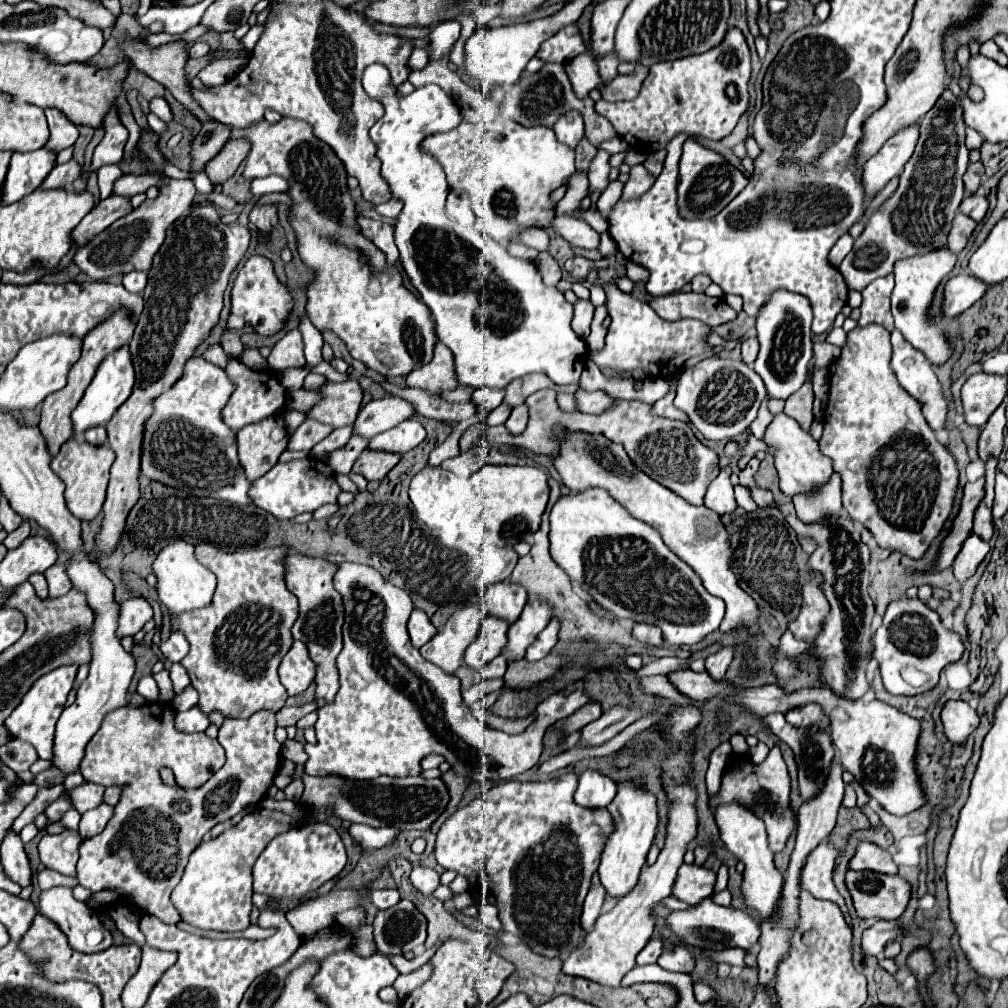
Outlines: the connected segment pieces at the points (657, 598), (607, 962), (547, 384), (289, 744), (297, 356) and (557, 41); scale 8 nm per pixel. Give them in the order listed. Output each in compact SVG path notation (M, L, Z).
M589 488L581 494L559 496L557 504L551 508L549 540L553 560L569 574L571 580L579 582L601 608L613 612L617 618L629 618L635 622L659 626L667 644L695 644L709 632L717 630L721 620L725 618L723 600L709 596L709 592L703 588L701 578L663 544L659 532L649 524L629 516L629 512L601 488Z
M699 704L693 706L681 706L673 712L669 718L667 730L679 742L681 750L671 752L669 758L663 764L663 778L665 778L665 788L671 798L671 808L669 808L669 824L667 824L667 842L661 848L661 854L657 862L649 868L643 868L637 886L623 898L617 900L613 910L603 914L593 930L585 936L585 940L569 954L569 958L563 962L563 972L569 976L583 976L589 978L597 984L617 988L623 980L623 976L635 966L635 956L645 948L653 934L655 920L651 916L653 906L671 894L671 886L675 882L677 870L683 864L683 854L687 852L687 844L695 838L697 834L697 812L695 812L695 790L687 784L689 778L689 752L693 750L693 728L699 724L701 712Z
M529 374L529 376L523 376L523 378L517 378L513 380L507 388L505 388L505 398L503 402L511 408L515 408L517 404L523 404L527 396L531 396L531 392L537 392L541 388L553 388L555 392L575 392L577 390L577 384L571 384L571 386L557 386L553 384L547 376L543 374Z
M287 740L283 744L283 756L289 758L289 760L293 760L295 764L303 764L307 760L307 754L303 750L303 744L299 744L297 740Z
M295 328L295 330L287 332L274 345L268 358L274 358L274 369L276 371L283 371L291 367L303 367L303 364L306 364L303 348L301 332Z
M569 24L561 28L555 36L545 40L537 52L539 58L547 62L569 62L573 56L581 54L585 50L585 44L579 36L579 30L575 24Z

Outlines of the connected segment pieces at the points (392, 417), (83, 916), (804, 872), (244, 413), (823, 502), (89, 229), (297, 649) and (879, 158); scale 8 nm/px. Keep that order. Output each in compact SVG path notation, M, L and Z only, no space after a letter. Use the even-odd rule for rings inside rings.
M387 396L381 400L371 400L359 410L359 416L353 424L353 436L361 436L365 440L371 440L375 434L385 432L399 422L407 420L415 412L413 404L397 398L397 396Z
M55 886L49 890L43 890L39 896L39 912L45 914L49 920L53 920L69 938L69 944L77 952L101 952L113 944L111 932L99 922L97 914L87 908L83 902L75 900L71 894L71 888Z
M821 842L805 860L805 868L801 868L801 888L811 892L815 898L837 902L845 914L847 924L851 926L851 918L847 914L847 906L833 884L833 868L835 868L837 852L831 844Z
M231 358L229 364L225 366L225 374L229 376L229 380L233 380L235 390L233 390L229 402L225 404L225 410L221 410L221 416L223 416L223 422L233 432L239 432L247 424L255 424L259 420L275 416L277 412L281 412L285 408L287 388L281 384L281 380L275 376L275 372L271 372L271 370L267 370L267 372L265 370L251 370L243 362L239 362L237 358Z
M837 472L829 478L829 484L817 492L817 496L797 494L793 496L797 516L803 522L815 522L827 514L839 514L841 510L841 478Z
M109 196L105 200L101 200L81 222L79 226L71 232L71 242L75 248L83 248L93 236L97 236L99 232L103 232L105 228L109 228L109 224L113 224L115 220L119 220L121 216L125 216L125 212L133 210L131 202L127 198L121 196Z
M293 640L293 646L283 656L279 666L279 676L289 696L301 694L313 682L315 678L313 660L309 658L309 652L305 644L301 644L301 640Z
M909 126L899 130L895 136L887 140L887 144L865 164L863 170L863 188L865 200L871 202L873 196L893 178L897 176L907 160L911 158L915 144L919 138L919 126Z

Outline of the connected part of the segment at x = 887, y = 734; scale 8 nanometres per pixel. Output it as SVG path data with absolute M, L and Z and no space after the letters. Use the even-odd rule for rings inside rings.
M681 668L677 672L669 674L669 682L687 698L695 702L703 702L709 698L731 698L735 704L741 708L755 712L757 716L765 718L775 712L789 712L791 708L805 706L811 702L817 702L825 716L829 716L831 738L837 750L837 762L849 770L855 780L875 798L887 812L903 816L909 814L921 804L925 804L921 796L921 788L917 782L915 774L915 746L917 746L917 736L919 736L919 722L897 708L883 704L879 700L865 702L865 700L849 700L845 696L837 696L829 688L803 688L795 692L785 692L777 684L767 684L767 686L757 686L757 688L741 688L727 684L725 680L713 680L707 672L697 674L689 668Z

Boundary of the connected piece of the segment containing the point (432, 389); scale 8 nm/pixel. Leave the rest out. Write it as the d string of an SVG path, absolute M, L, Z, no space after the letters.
M437 340L433 348L433 360L409 372L407 386L421 388L433 396L441 396L443 390L453 390L463 386L457 380L457 374L453 368L453 354L449 352L449 348Z

